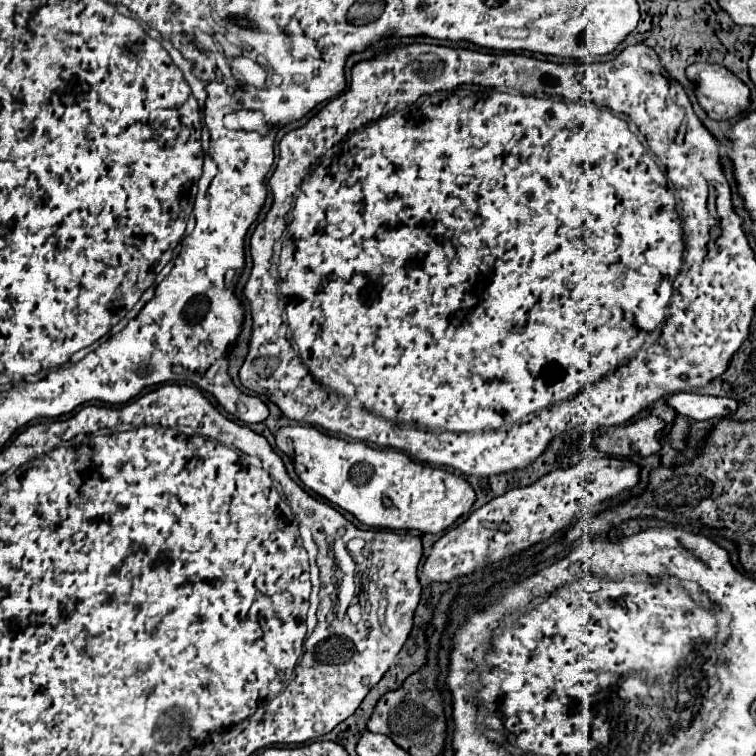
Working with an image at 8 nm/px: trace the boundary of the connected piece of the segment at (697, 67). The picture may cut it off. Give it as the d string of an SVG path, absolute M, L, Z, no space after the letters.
M694 63L686 69L686 75L698 81L698 103L706 109L708 117L730 121L750 109L750 89L724 65Z

